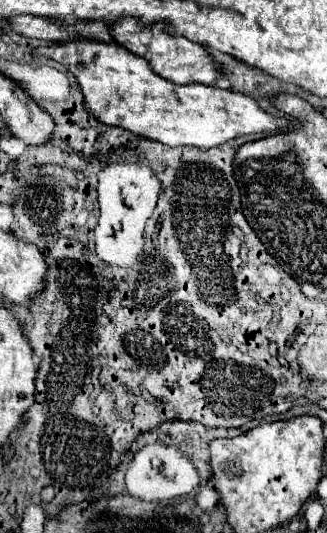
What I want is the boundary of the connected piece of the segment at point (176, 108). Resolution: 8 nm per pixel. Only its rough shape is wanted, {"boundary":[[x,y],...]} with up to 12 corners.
{"boundary":[[112,43],[40,47],[88,111],[168,147],[290,129],[250,95],[176,85]]}

